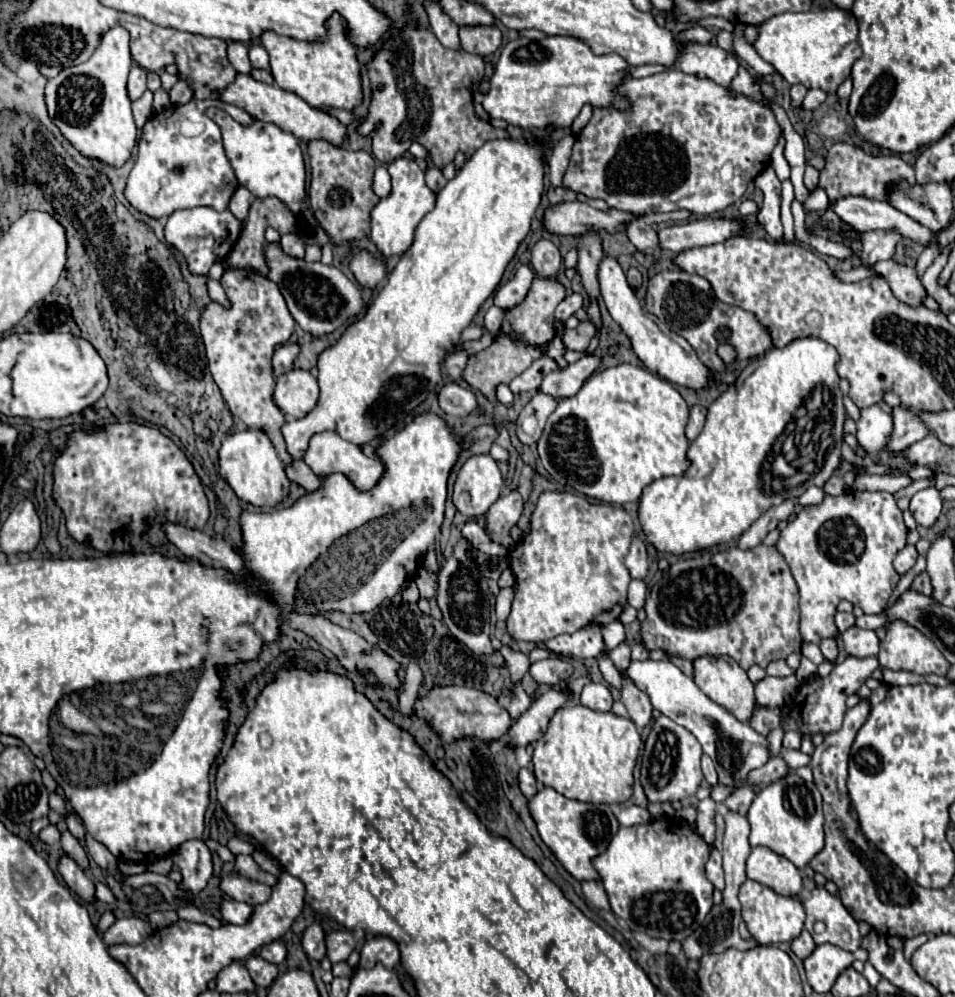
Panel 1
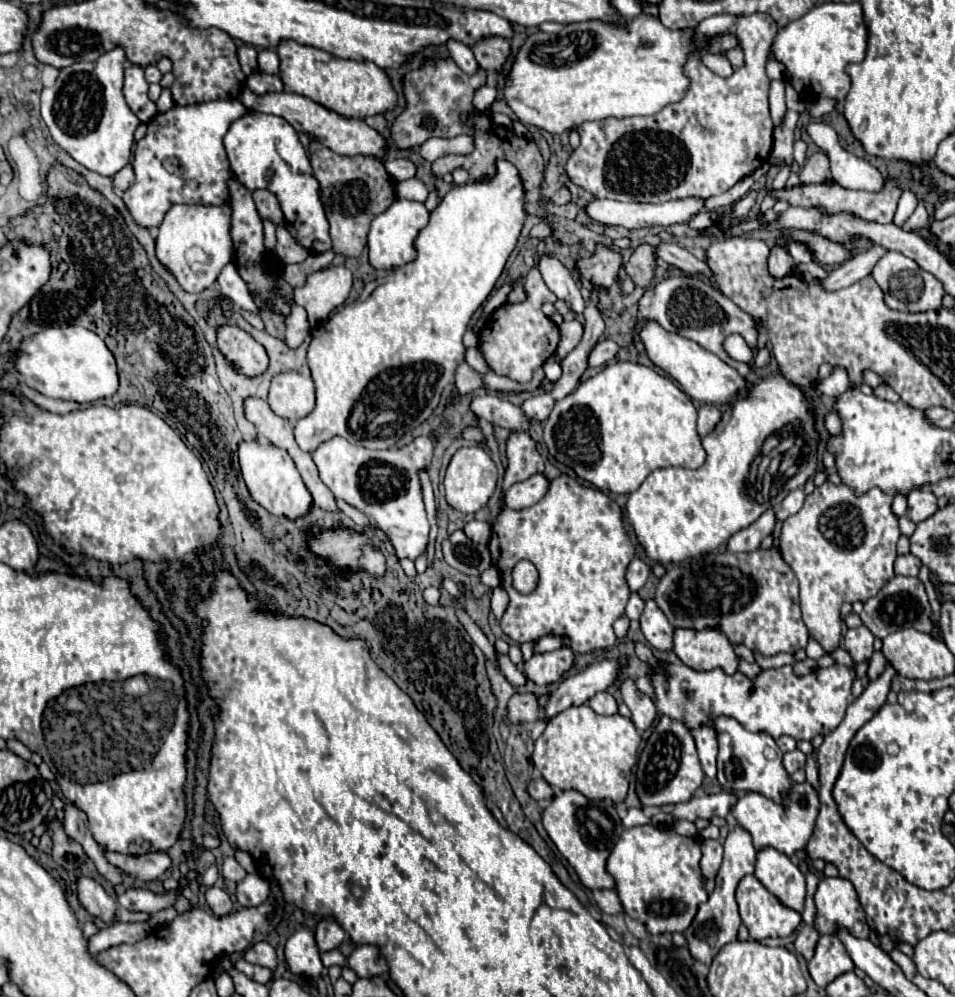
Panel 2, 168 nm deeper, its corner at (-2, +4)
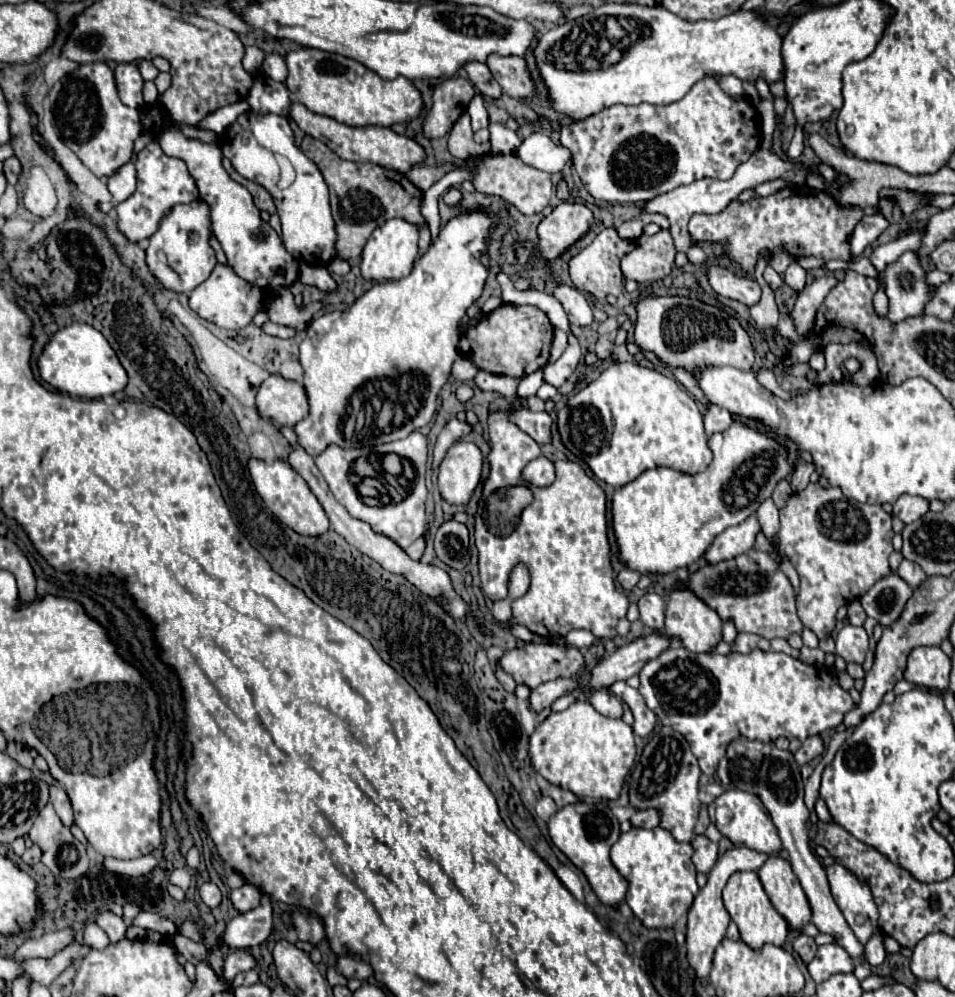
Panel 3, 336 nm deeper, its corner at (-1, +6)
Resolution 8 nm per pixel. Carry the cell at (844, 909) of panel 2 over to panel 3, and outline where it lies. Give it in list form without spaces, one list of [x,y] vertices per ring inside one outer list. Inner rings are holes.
[[[839,863],[825,871],[837,907],[845,915],[857,939],[867,943],[871,935],[877,933],[877,905],[873,903],[869,887]]]

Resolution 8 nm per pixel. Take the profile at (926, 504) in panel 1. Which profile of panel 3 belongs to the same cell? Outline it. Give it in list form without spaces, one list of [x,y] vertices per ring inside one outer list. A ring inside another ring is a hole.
[[[901,495],[893,503],[893,515],[897,515],[903,523],[913,523],[927,511],[929,511],[929,501],[917,495]]]

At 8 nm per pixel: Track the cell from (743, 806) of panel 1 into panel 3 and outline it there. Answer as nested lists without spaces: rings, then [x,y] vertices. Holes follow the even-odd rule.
[[[653,809],[635,811],[635,813],[633,813],[633,817],[631,817],[631,825],[633,825],[633,827],[645,827],[645,829],[653,829],[653,827],[659,827],[659,823],[661,823],[659,811],[653,811]]]

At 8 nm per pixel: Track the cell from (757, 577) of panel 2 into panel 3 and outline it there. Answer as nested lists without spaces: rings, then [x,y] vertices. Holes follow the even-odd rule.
[[[751,549],[733,559],[719,563],[701,563],[701,567],[683,581],[685,589],[693,591],[707,603],[723,621],[733,621],[739,633],[755,633],[765,639],[801,633],[801,619],[795,609],[795,591],[791,581],[779,569],[779,563],[769,555]]]

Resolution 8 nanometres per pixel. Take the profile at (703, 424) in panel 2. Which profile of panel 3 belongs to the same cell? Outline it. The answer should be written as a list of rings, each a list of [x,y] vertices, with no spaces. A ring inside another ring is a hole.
[[[709,405],[707,413],[703,415],[703,423],[705,423],[705,433],[709,437],[717,431],[725,431],[733,423],[733,415],[727,409],[721,409],[717,405]]]

